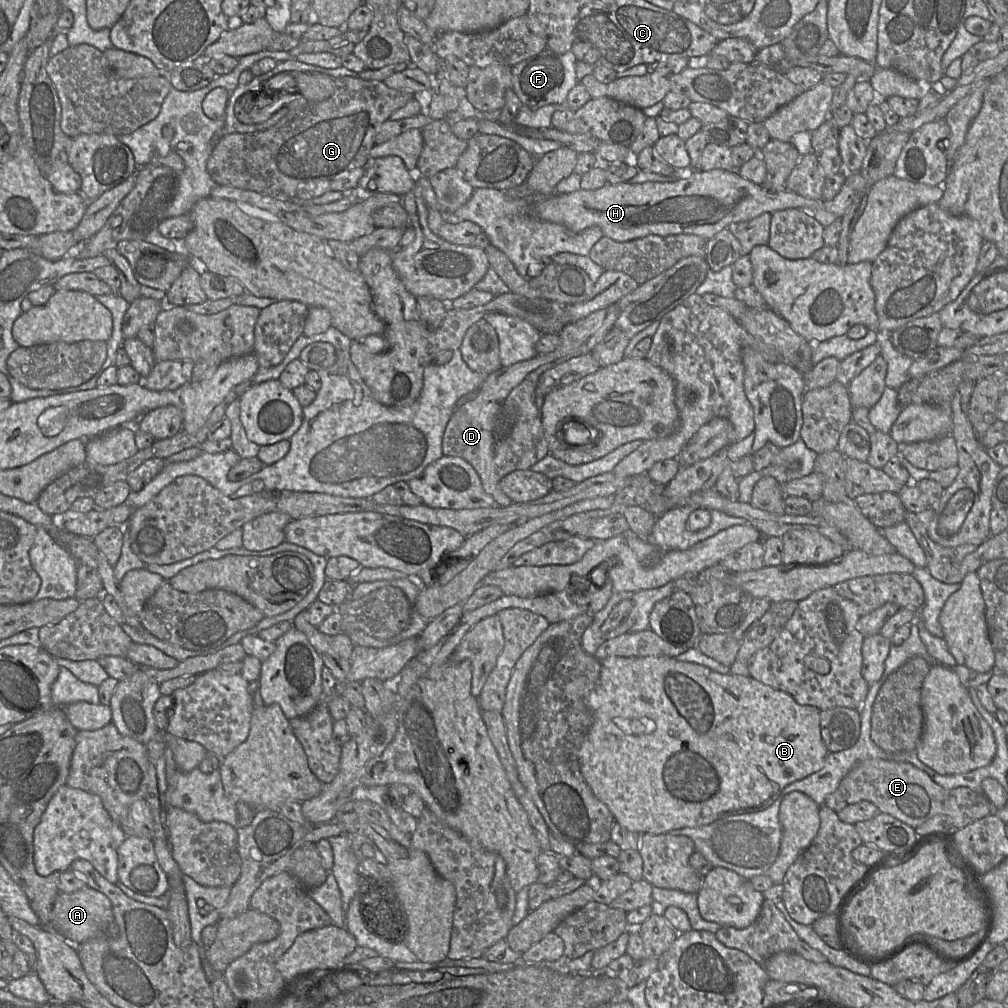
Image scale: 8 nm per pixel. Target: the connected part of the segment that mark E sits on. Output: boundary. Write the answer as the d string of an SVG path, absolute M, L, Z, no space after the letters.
M883 759L857 763L841 780L837 789L827 796L824 805L839 812L860 801L872 802L880 812L895 817L913 829L936 815L948 816L954 828L961 829L992 814L992 804L983 793L967 787L944 789L911 763Z

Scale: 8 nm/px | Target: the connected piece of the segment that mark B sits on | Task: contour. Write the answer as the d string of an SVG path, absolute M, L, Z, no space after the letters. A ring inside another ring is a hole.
M610 656L600 664L599 682L587 699L593 723L583 739L578 759L581 773L594 795L608 807L615 822L631 832L660 835L681 828L706 826L727 816L764 810L773 804L786 786L819 771L825 764L829 751L821 737L821 711L815 706L800 705L786 692L751 676L720 674L703 665L664 656Z

